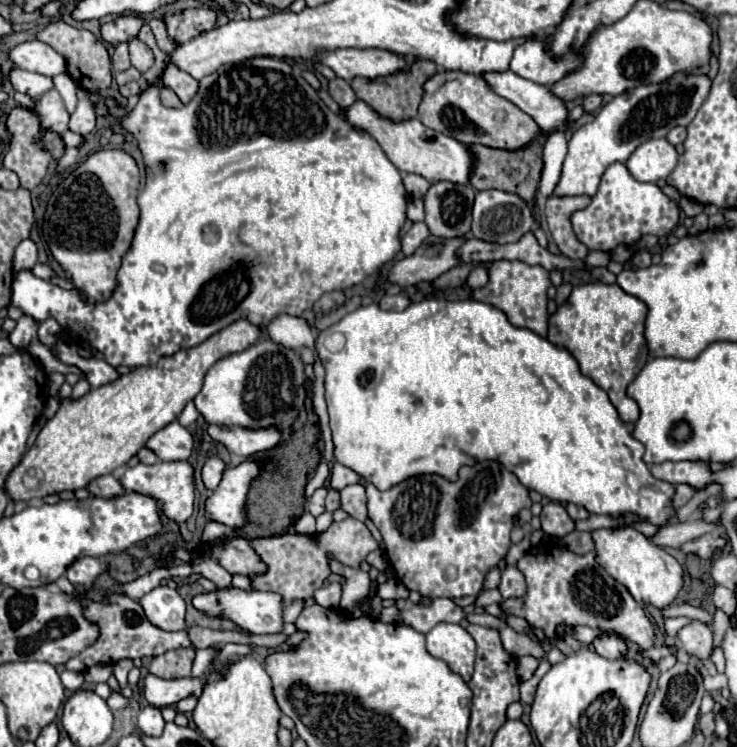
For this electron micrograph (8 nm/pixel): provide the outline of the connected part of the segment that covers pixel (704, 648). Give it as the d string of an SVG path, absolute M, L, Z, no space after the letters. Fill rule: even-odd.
M694 619L678 631L678 639L692 659L702 659L706 663L710 675L716 673L714 663L708 659L710 651L712 651L712 629L708 625Z

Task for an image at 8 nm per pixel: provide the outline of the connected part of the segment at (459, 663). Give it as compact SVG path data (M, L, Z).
M450 623L436 625L426 633L426 649L432 657L442 659L452 673L460 675L466 683L470 681L476 645L464 627Z

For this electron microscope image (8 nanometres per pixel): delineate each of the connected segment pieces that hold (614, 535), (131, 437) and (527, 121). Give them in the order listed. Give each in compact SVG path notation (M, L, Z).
M634 527L596 529L592 531L592 539L596 545L596 561L600 561L600 565L604 565L604 569L608 569L608 573L616 581L626 585L638 603L664 609L674 601L676 593L682 589L680 563L670 553L666 553L662 547L648 541Z
M238 319L204 343L178 351L172 357L162 357L154 367L138 367L128 375L120 375L114 383L90 389L90 393L78 401L60 401L58 413L44 425L34 447L30 447L22 461L10 471L4 483L6 495L18 503L62 491L76 491L88 487L96 477L124 467L156 431L174 421L184 405L196 397L206 371L216 361L240 353L248 349L248 345L256 345L260 335L262 329L258 325L252 325L248 319Z
M438 71L424 83L424 97L418 109L418 119L444 135L450 135L466 145L486 145L496 149L520 149L540 135L538 125L530 115L514 103L496 95L482 77L462 71Z

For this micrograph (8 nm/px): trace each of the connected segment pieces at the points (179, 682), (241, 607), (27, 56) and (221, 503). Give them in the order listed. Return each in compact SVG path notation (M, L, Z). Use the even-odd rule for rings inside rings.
M146 675L142 679L142 693L146 701L158 709L172 707L186 697L200 697L204 691L204 677L184 677L184 679L160 679Z
M224 587L194 595L192 605L206 617L220 617L236 623L248 633L280 633L282 631L282 597L266 591L244 591L238 587Z
M28 41L28 43L16 45L14 49L10 49L10 59L20 69L48 75L48 77L56 77L66 69L64 57L60 57L60 53L56 53L50 45L42 41Z
M252 459L240 463L238 467L226 469L222 483L206 501L208 517L226 523L230 529L242 527L246 523L244 499L246 499L250 481L256 475L258 475L258 463Z

